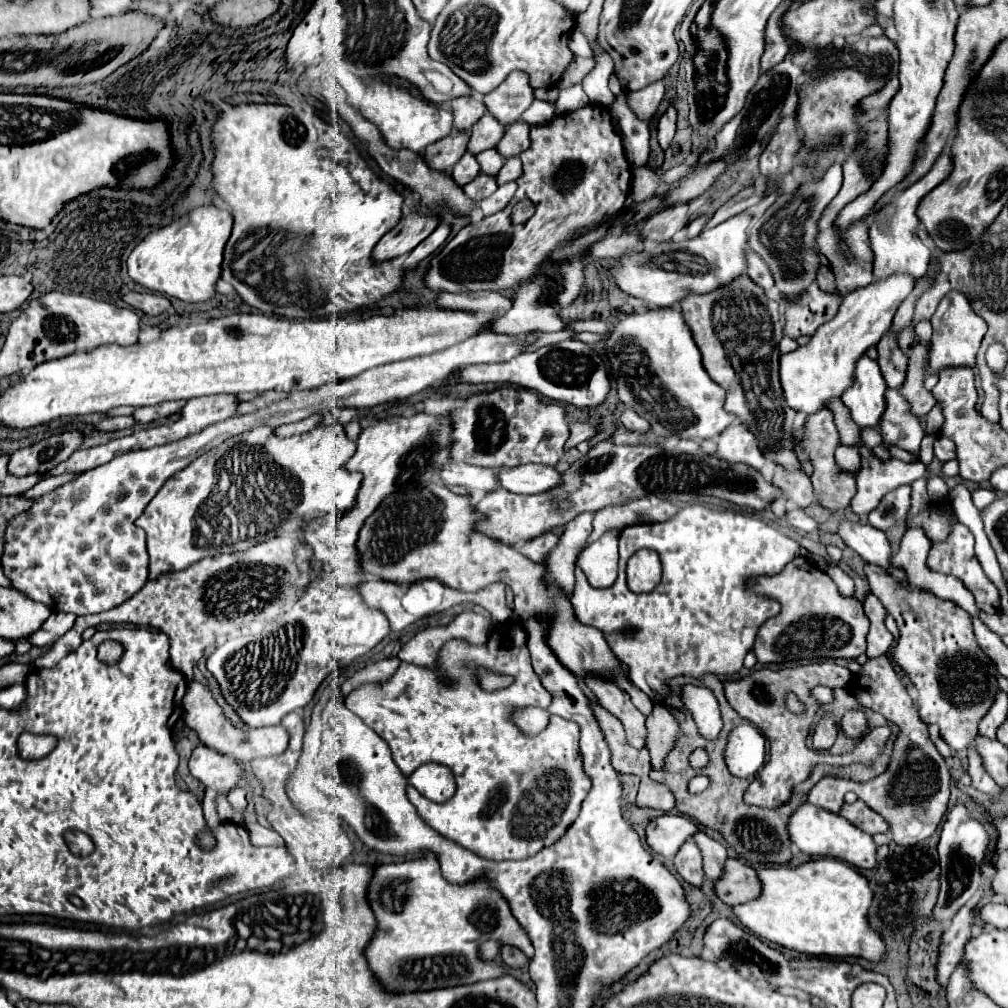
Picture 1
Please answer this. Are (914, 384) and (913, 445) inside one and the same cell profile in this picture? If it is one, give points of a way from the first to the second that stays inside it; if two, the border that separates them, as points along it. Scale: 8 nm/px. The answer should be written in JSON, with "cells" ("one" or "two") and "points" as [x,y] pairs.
{"cells":"two","points":[[898,389],[899,393],[903,396],[903,401],[906,401],[907,405],[910,405],[911,415],[919,420],[922,420]]}

